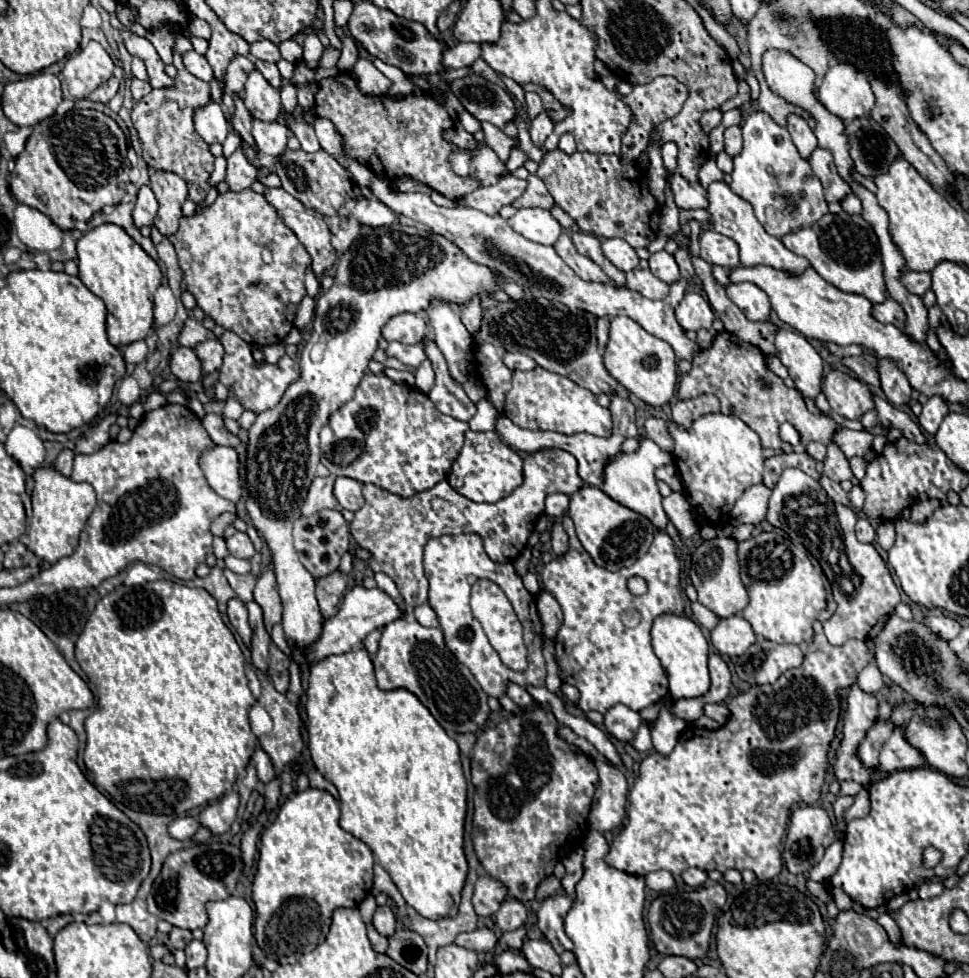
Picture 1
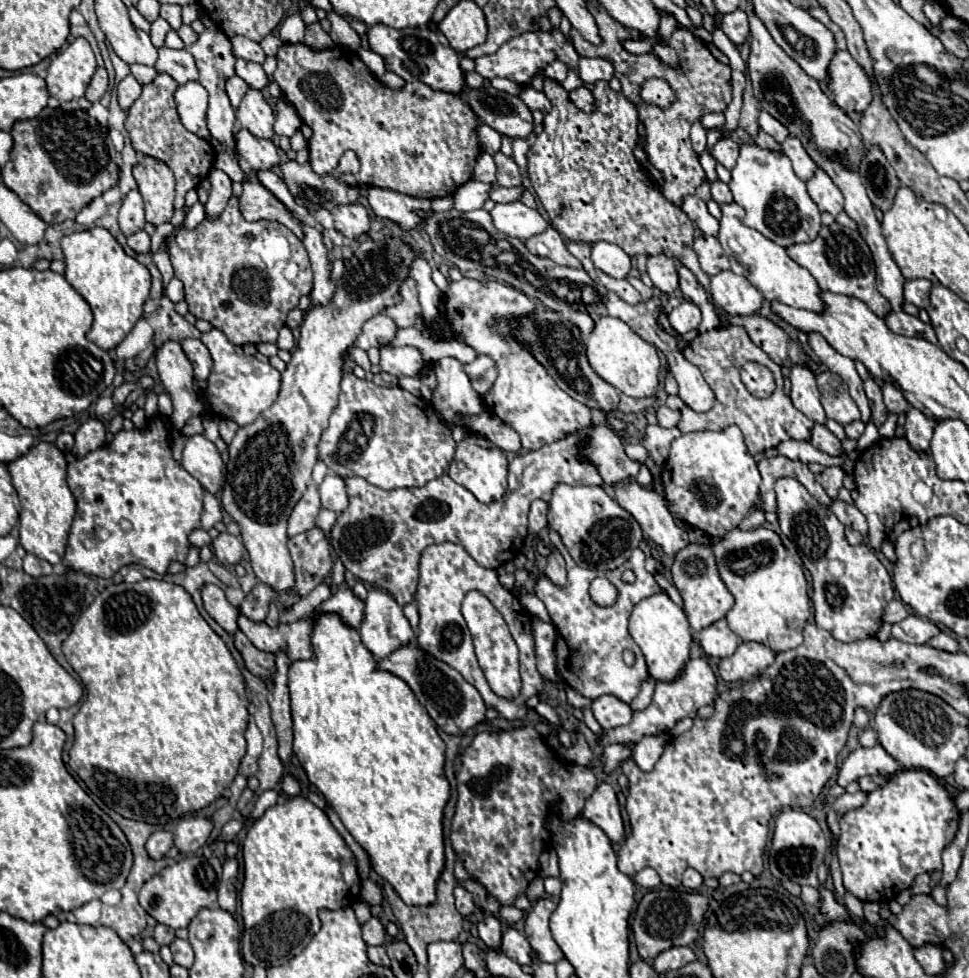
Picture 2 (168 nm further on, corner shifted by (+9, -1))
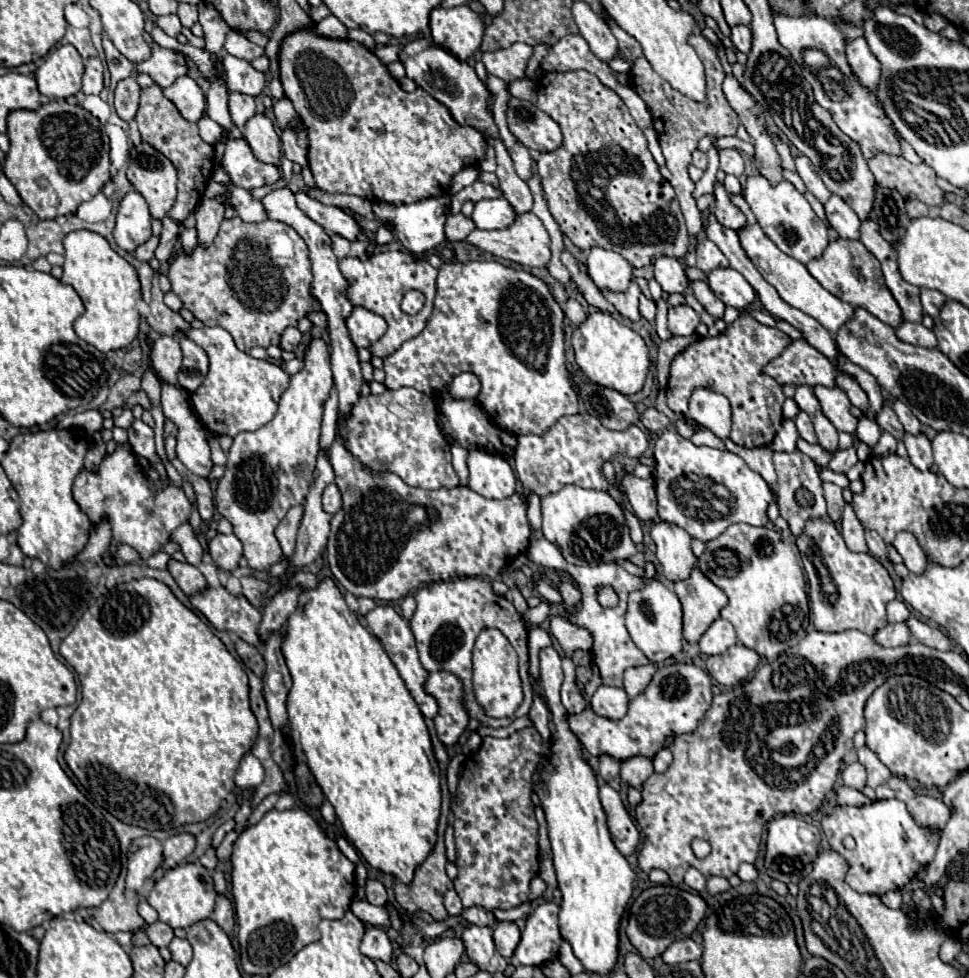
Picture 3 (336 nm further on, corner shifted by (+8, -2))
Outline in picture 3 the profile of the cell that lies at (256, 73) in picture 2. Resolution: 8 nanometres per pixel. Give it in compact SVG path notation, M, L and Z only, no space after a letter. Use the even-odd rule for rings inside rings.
M222 50L222 64L224 64L224 72L226 72L228 90L244 92L250 96L262 94L262 90L266 86L266 78L262 72L252 68L250 62L240 60L236 56L230 56L228 52Z

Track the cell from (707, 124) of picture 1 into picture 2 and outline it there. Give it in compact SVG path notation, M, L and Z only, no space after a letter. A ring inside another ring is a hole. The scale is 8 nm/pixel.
M699 121L693 123L693 127L691 127L691 143L693 143L695 155L701 155L707 147L707 131L703 129L703 125Z

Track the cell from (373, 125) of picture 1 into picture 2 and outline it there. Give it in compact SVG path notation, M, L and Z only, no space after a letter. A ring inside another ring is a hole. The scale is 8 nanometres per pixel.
M285 43L277 51L277 69L273 79L279 83L289 103L297 109L301 121L313 129L313 137L309 139L309 163L317 175L331 173L347 149L359 155L361 171L357 175L339 175L339 181L345 185L383 187L425 199L447 197L471 179L475 161L483 153L475 133L481 119L461 97L433 91L421 81L407 83L403 89L393 91L385 87L349 47L337 45L317 51L305 43Z

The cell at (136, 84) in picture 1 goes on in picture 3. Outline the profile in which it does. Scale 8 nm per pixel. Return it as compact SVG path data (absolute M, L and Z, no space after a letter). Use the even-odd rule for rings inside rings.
M132 76L118 82L114 90L114 108L122 120L132 120L136 116L138 98L140 98L140 86Z

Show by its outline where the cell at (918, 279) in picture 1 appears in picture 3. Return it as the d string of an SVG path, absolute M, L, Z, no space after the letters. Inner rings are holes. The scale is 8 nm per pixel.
M920 288L920 302L922 302L922 310L928 316L936 316L940 306L946 302L946 296L938 290L930 290L930 288Z

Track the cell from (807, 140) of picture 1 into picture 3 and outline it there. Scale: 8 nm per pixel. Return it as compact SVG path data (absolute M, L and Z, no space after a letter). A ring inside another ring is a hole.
M796 156L794 158L794 162L796 162L796 170L798 170L798 176L802 178L802 182L806 184L806 188L824 204L826 200L828 200L828 196L830 196L830 190L824 186L824 182L822 182L822 178L820 178L820 174L818 174L818 170L814 168L814 164L806 158L806 156Z

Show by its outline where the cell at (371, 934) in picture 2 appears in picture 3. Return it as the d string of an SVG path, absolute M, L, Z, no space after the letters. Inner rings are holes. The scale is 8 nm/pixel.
M368 928L362 944L360 944L360 952L372 960L384 960L390 962L392 956L392 946L388 940L388 934L382 928Z

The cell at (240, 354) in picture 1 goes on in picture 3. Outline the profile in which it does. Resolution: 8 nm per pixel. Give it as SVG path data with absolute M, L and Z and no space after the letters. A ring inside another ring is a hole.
M204 326L202 330L190 328L188 332L180 332L180 336L188 336L198 346L202 346L210 358L210 372L202 386L190 394L192 404L202 420L202 424L214 434L236 436L244 430L258 430L266 422L272 420L278 408L278 400L288 388L290 376L268 360L256 360L246 352L238 350L232 336L220 326Z

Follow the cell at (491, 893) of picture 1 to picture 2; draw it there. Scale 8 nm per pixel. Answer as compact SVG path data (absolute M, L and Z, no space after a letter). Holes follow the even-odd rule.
M455 887L453 889L453 897L455 897L455 905L457 905L457 911L465 917L465 915L471 915L475 911L475 903L473 903L473 895L469 891L465 891L463 887Z

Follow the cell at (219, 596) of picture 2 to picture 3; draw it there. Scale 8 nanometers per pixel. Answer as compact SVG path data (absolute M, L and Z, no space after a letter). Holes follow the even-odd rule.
M174 558L168 562L168 570L174 576L174 580L178 582L178 586L182 588L184 594L188 596L196 596L202 594L204 588L208 588L208 582L204 580L202 572L186 562L176 562Z

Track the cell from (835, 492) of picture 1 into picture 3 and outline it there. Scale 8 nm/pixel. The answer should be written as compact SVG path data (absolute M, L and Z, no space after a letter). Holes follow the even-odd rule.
M864 528L864 532L866 532L866 542L870 548L870 554L880 560L886 560L886 546L884 546L884 540L878 536L878 532L868 530L868 528Z

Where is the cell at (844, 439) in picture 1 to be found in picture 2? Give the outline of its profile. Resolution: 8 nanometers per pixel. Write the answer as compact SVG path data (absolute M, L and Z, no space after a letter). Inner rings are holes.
M813 425L809 443L829 455L841 455L841 441L825 425Z

